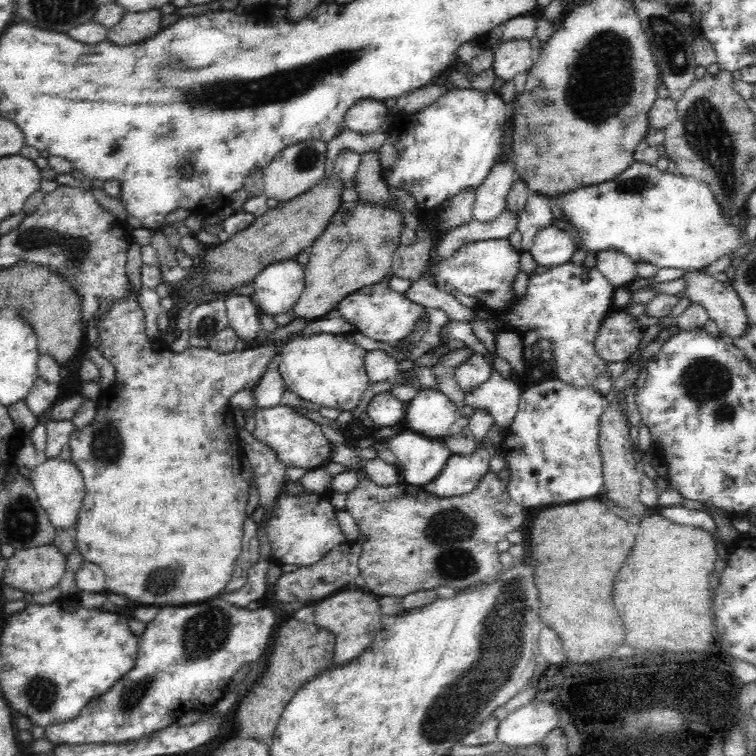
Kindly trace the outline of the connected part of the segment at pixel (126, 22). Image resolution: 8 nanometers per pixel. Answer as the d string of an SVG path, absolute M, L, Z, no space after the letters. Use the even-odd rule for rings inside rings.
M160 9L126 12L118 24L108 28L107 39L116 46L138 44L154 36L166 24Z

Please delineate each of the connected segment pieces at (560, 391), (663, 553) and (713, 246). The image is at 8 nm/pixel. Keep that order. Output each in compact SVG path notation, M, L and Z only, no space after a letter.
M554 377L522 391L514 422L504 431L504 440L497 449L504 453L506 469L510 471L506 492L514 502L523 507L552 507L602 497L604 473L602 451L598 450L598 422L605 404L603 394L586 387L570 386Z
M654 514L644 516L639 522L632 554L618 572L614 584L614 604L620 610L620 618L628 630L626 644L636 650L666 650L672 652L706 652L710 642L715 640L714 613L712 612L712 590L710 574L714 572L714 562L718 560L716 539L712 533L700 527L681 525Z
M644 162L631 164L617 178L565 193L562 206L565 221L578 230L586 250L598 252L615 250L627 254L636 262L652 263L659 268L701 270L718 258L743 252L748 244L745 232L740 232L739 216L726 217L710 186L696 178L686 178L677 173L660 172L654 165Z

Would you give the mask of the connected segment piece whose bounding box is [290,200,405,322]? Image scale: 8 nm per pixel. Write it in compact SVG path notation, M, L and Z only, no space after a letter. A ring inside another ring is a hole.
M364 200L343 202L335 212L324 233L309 248L309 261L305 264L305 287L293 310L294 318L305 318L316 321L330 311L335 310L338 302L350 294L358 292L363 286L379 283L388 272L391 272L394 250L401 244L401 233L405 228L404 217L398 209L385 204L371 204Z

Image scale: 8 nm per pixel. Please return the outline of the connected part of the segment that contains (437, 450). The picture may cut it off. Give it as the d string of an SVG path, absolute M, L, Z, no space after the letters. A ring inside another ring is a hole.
M409 429L384 442L397 458L402 481L417 487L434 480L452 456L443 439L430 439Z

